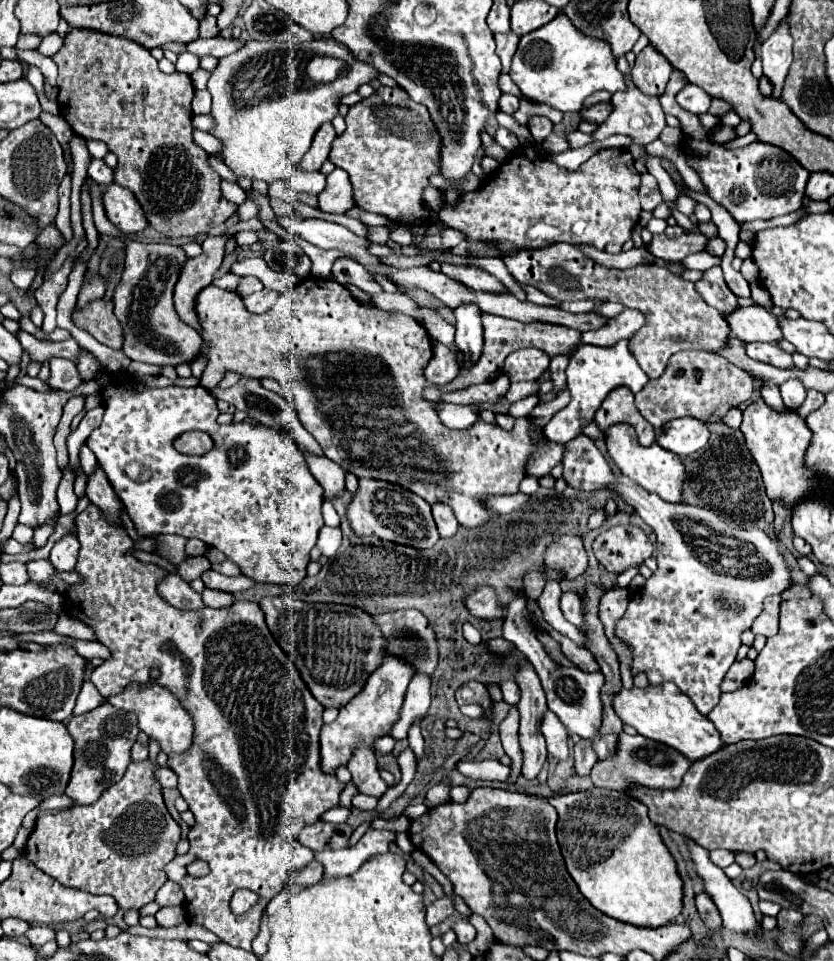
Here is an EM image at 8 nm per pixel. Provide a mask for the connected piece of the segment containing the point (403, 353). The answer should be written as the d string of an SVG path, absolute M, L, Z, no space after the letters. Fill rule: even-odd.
M305 278L287 294L279 296L277 304L265 314L247 312L237 292L209 284L195 298L195 312L209 360L201 376L201 386L211 390L217 386L221 372L233 370L257 380L273 378L281 386L291 388L295 394L295 410L303 426L321 444L329 460L357 478L369 476L401 484L429 504L441 500L453 508L461 526L477 528L493 518L493 514L483 508L483 498L515 494L519 482L527 476L527 458L537 450L527 432L531 422L527 418L517 418L511 432L489 426L483 420L461 432L445 428L437 416L435 404L421 398L421 392L427 388L423 368L431 360L433 350L427 330L403 314L389 314L359 304L339 282Z

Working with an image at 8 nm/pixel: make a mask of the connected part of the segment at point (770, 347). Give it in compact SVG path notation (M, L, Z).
M755 342L747 346L749 358L771 364L775 368L795 368L791 354L787 354L785 350L781 350L777 344L765 344L765 342Z

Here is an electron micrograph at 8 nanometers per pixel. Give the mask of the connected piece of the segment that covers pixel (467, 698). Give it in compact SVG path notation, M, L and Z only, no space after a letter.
M467 682L465 686L459 686L459 690L455 692L457 704L461 706L461 702L465 704L479 704L483 708L483 714L491 714L493 712L493 700L485 688L485 684L481 682Z

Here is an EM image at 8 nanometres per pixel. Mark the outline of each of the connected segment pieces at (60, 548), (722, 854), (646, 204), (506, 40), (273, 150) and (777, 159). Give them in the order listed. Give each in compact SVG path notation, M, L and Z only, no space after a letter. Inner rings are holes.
M63 536L51 550L49 562L61 570L61 572L73 572L77 564L77 552L79 552L79 540L77 536Z
M711 850L709 852L709 858L713 864L717 864L719 868L727 868L729 864L735 862L735 854L733 852L727 852L727 850Z
M643 174L643 176L641 176L639 198L641 198L641 208L647 210L647 212L653 212L653 210L663 202L655 176L651 176L651 174Z
M505 32L505 34L495 34L495 42L497 42L497 56L503 62L503 72L509 72L511 66L511 58L517 50L517 42L519 36L515 36L513 32Z
M333 38L307 44L249 40L237 54L221 58L211 72L207 90L213 96L211 116L215 126L209 134L221 140L219 156L237 178L263 180L267 184L289 180L309 150L315 132L335 118L341 98L377 78L379 72L369 62L359 62ZM315 54L343 60L345 70L351 74L329 84L307 80L305 66Z
M763 142L749 144L749 156L745 156L745 148L743 152L725 148L721 156L691 156L691 168L699 174L705 192L721 204L737 224L769 220L799 210L803 206L805 184L809 178L809 172L797 164L793 156Z

